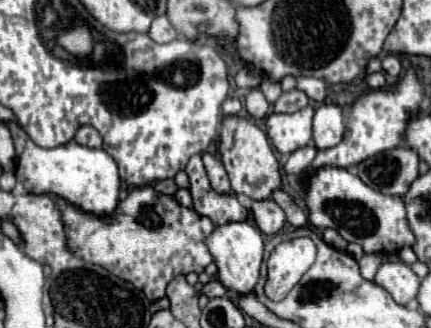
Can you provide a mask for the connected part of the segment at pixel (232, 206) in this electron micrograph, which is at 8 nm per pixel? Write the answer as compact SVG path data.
M200 155L190 157L190 161L186 165L186 173L190 177L190 193L194 199L196 213L210 217L214 225L238 223L238 221L246 221L250 217L250 211L238 203L234 193L224 195L224 193L216 193L210 187L210 181L206 177Z

